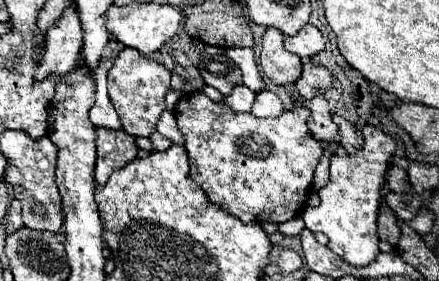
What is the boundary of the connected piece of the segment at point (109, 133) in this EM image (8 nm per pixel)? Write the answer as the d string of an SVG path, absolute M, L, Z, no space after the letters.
M96 128L96 148L98 148L98 158L96 158L96 182L106 184L108 176L126 166L136 154L136 138L130 138L124 130L106 130L106 128Z

